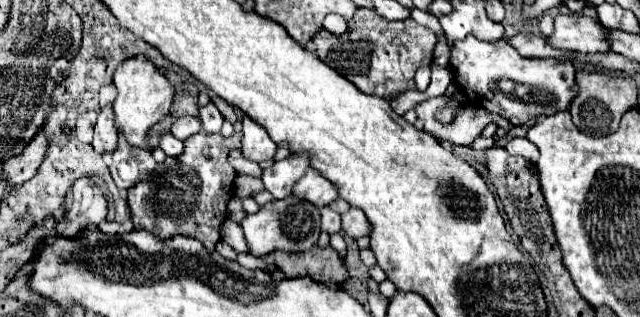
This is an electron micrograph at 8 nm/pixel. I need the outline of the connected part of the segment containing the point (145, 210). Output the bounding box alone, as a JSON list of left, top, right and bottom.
[129,133,237,251]

